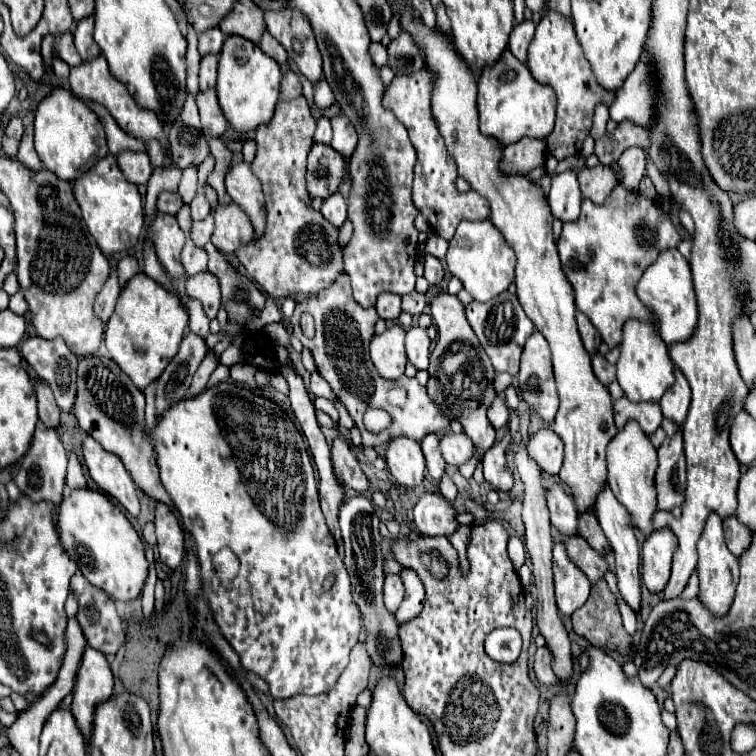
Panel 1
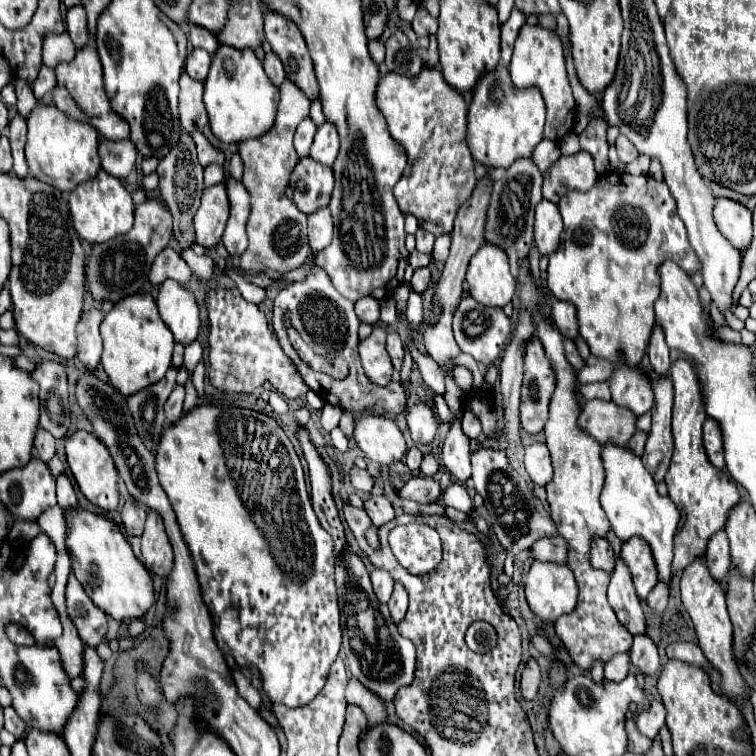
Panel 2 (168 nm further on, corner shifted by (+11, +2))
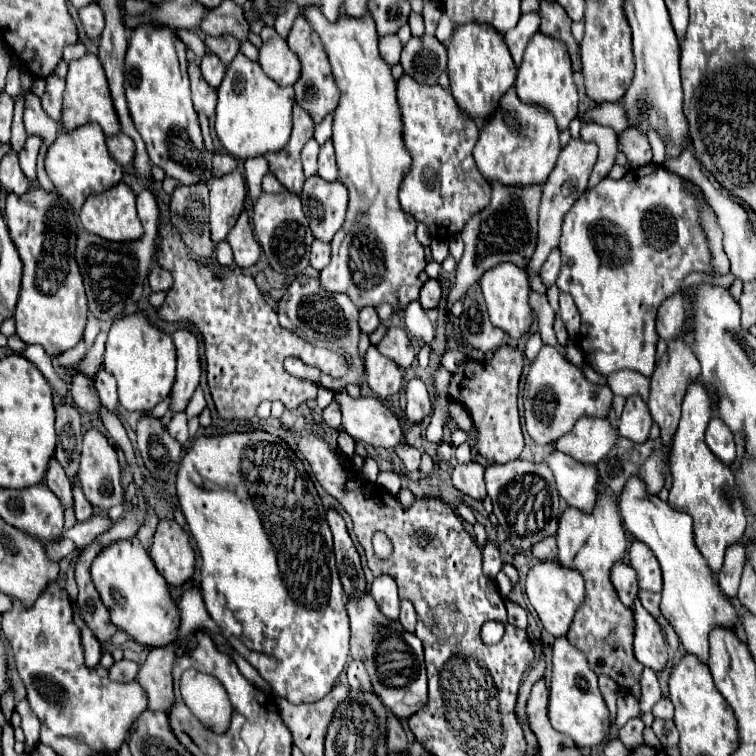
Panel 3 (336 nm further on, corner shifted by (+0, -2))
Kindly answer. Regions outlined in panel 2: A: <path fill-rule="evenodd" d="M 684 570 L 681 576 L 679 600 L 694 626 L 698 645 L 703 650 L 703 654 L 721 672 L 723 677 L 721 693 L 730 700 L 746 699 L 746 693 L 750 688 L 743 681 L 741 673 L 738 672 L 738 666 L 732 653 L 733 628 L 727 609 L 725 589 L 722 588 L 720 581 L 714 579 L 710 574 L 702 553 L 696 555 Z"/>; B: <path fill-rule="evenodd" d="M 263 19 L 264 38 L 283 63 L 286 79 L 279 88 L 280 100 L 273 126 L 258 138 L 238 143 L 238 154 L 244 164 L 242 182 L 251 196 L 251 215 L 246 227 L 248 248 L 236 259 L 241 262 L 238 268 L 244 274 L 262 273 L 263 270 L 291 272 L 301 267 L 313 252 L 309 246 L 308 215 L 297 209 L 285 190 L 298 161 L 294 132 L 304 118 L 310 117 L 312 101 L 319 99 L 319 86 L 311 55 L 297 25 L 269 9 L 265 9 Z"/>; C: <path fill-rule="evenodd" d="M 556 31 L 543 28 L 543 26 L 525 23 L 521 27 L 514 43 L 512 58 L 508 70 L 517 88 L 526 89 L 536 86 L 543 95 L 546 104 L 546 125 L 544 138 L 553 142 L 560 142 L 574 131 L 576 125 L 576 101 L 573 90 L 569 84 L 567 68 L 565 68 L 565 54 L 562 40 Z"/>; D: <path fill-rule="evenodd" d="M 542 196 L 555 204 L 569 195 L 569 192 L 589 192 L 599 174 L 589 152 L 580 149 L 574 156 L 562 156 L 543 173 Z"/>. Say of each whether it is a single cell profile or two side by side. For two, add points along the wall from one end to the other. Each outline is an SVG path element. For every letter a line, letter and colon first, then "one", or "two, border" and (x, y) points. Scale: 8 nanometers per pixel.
A: one
B: two, border (286, 79), (288, 78), (311, 101)
C: one
D: one

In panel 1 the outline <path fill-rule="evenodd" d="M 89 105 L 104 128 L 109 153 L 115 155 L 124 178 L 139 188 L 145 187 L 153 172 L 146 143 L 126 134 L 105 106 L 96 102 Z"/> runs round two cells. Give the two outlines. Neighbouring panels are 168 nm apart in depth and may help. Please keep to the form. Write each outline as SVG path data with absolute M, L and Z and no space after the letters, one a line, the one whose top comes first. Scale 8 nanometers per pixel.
M96 102L89 103L89 105L104 128L110 154L120 154L126 152L126 150L147 151L146 143L126 134L126 131L122 130L119 124L116 124L115 118L112 118L105 106Z
M126 150L124 153L115 154L115 158L120 171L128 182L139 188L147 185L153 168L145 151Z

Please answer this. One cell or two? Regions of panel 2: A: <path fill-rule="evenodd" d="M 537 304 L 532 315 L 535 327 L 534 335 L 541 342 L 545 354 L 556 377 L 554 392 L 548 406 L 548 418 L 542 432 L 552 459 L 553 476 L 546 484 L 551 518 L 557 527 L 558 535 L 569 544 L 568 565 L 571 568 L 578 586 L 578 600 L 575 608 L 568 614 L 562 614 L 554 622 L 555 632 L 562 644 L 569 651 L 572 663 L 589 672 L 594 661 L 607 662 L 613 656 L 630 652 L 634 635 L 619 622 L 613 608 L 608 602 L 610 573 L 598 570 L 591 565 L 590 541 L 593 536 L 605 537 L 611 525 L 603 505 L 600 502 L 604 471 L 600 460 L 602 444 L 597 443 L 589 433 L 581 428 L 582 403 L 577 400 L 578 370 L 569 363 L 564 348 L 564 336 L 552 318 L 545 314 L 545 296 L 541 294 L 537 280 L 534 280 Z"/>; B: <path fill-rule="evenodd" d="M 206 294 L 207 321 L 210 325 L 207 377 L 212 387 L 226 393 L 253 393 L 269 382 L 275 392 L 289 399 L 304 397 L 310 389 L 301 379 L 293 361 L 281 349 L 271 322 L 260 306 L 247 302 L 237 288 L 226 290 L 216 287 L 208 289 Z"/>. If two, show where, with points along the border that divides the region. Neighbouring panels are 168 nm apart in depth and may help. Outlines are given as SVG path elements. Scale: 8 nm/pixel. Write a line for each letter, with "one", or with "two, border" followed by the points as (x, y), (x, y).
A: one
B: one

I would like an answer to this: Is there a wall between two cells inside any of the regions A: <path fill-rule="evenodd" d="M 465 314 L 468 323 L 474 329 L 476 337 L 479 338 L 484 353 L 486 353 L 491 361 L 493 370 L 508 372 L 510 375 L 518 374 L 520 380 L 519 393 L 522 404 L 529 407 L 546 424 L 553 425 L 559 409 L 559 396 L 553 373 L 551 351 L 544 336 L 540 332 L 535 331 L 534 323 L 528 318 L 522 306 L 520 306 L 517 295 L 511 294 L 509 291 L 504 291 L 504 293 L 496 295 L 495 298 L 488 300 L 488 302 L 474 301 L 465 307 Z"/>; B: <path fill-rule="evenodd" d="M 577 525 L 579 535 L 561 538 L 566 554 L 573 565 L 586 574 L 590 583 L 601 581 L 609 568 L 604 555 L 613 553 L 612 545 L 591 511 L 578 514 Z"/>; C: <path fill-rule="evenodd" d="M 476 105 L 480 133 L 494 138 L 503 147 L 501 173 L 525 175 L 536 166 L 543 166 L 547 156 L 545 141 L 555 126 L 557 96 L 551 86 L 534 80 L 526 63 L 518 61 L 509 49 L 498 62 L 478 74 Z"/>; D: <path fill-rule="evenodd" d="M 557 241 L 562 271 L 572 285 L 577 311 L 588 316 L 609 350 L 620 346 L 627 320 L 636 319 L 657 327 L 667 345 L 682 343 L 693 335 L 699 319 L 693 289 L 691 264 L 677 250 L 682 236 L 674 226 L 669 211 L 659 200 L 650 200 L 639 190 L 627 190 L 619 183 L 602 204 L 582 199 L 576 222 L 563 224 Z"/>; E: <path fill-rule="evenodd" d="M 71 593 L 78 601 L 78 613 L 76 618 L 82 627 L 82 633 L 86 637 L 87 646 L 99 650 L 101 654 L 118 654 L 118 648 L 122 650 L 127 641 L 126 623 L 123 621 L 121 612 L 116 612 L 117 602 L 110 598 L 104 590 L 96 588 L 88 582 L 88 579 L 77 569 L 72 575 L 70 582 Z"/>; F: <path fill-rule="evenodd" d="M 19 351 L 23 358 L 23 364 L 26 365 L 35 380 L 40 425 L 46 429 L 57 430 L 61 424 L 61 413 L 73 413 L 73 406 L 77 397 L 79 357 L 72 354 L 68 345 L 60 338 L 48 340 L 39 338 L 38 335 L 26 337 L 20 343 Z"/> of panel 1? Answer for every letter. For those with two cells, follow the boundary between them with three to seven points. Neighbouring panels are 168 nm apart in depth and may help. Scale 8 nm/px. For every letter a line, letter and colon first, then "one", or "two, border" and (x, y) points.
A: two, border (535, 331), (524, 342), (520, 354), (518, 373)
B: two, border (578, 535), (591, 546), (603, 555)
C: two, border (544, 141), (527, 136), (521, 137), (503, 147)
D: two, border (676, 249), (663, 251), (641, 274), (635, 286), (636, 295), (653, 311), (657, 326)
E: one
F: two, border (35, 380), (41, 380), (49, 388), (55, 404), (61, 412)

